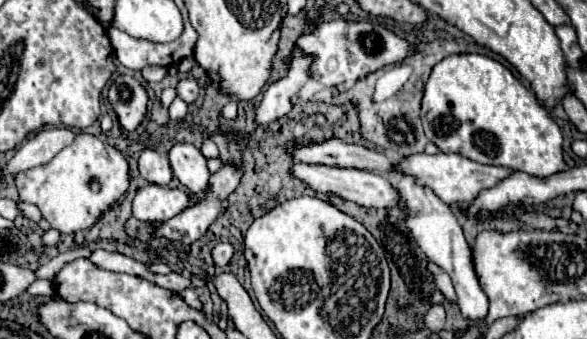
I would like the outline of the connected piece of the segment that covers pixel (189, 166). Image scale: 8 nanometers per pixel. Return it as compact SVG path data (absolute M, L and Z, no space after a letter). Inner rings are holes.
M176 144L170 150L170 166L174 176L192 192L204 194L210 188L210 170L206 158L192 144Z

